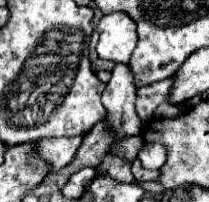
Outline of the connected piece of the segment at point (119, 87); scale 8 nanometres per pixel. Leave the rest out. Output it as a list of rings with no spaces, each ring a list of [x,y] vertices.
[[[119,63],[113,69],[113,77],[103,91],[103,105],[107,109],[107,119],[111,127],[117,131],[117,139],[125,139],[129,135],[141,135],[145,131],[145,123],[135,113],[137,87],[133,81],[133,71],[129,65]]]

